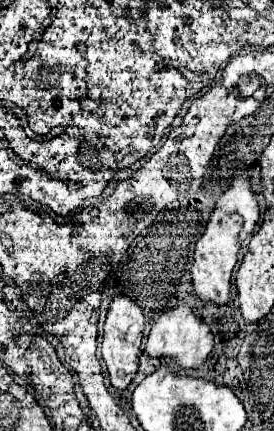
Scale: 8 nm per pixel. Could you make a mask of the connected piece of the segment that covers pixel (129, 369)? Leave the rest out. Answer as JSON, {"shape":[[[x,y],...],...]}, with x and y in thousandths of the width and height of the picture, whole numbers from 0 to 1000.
{"shape":[[[427,687],[398,710],[391,742],[383,742],[383,770],[376,770],[376,798],[369,798],[369,831],[391,849],[412,900],[456,905],[478,891],[478,882],[493,877],[522,780],[529,780],[529,733],[522,733],[515,715],[478,691]]]}

